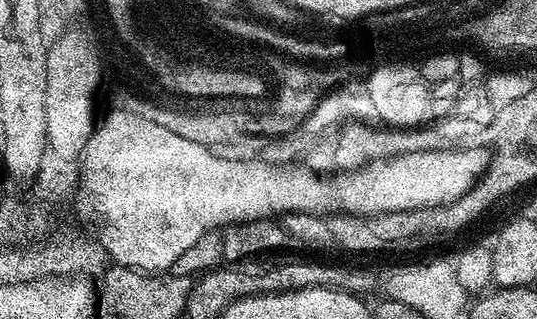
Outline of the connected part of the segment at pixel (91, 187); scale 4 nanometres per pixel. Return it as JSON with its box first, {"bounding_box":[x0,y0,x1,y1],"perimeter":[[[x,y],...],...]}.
{"bounding_box":[80,110,488,272],"perimeter":[[[114,110],[106,119],[99,121],[95,125],[94,131],[90,133],[90,139],[86,141],[86,153],[84,155],[85,185],[84,194],[80,204],[87,212],[92,212],[97,225],[101,229],[101,235],[96,239],[97,245],[102,245],[110,253],[111,263],[128,266],[132,270],[143,272],[166,272],[169,271],[176,260],[180,260],[180,255],[188,252],[192,244],[207,237],[206,230],[217,231],[219,228],[227,227],[235,223],[247,223],[258,219],[273,219],[281,216],[287,211],[301,211],[304,214],[325,215],[327,212],[342,211],[350,215],[373,216],[376,214],[387,214],[392,210],[425,210],[431,206],[444,206],[448,202],[456,202],[467,197],[466,193],[474,186],[474,181],[478,182],[480,175],[487,169],[488,154],[482,148],[418,148],[413,152],[407,152],[389,160],[375,160],[363,169],[352,170],[341,175],[339,182],[321,182],[317,173],[311,172],[302,166],[291,165],[289,168],[279,168],[272,163],[260,161],[244,161],[224,159],[213,155],[209,146],[201,146],[186,140],[182,136],[170,132],[161,121],[153,122],[150,118],[145,118],[142,114],[133,114],[130,110]]]}

